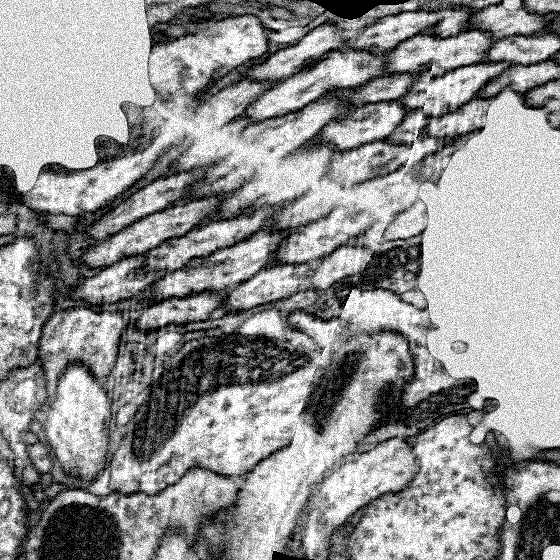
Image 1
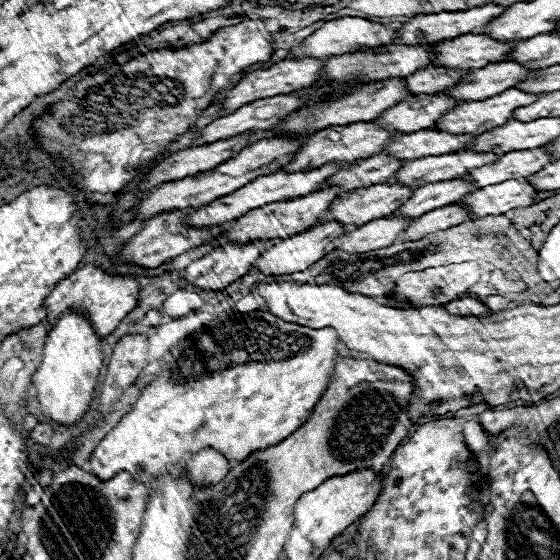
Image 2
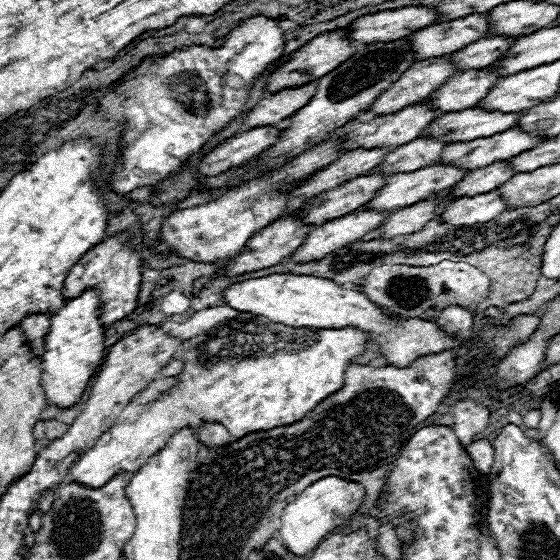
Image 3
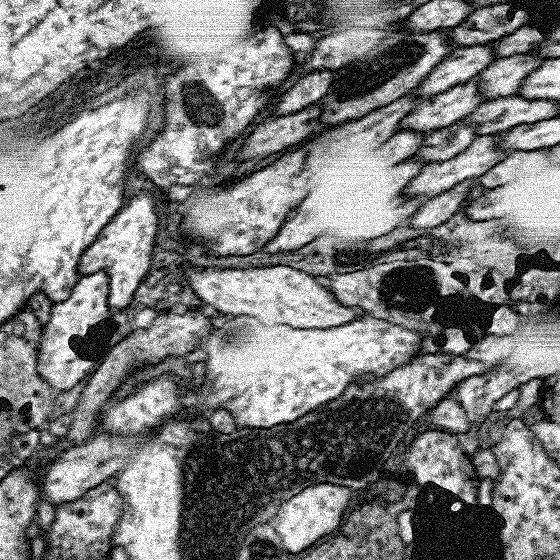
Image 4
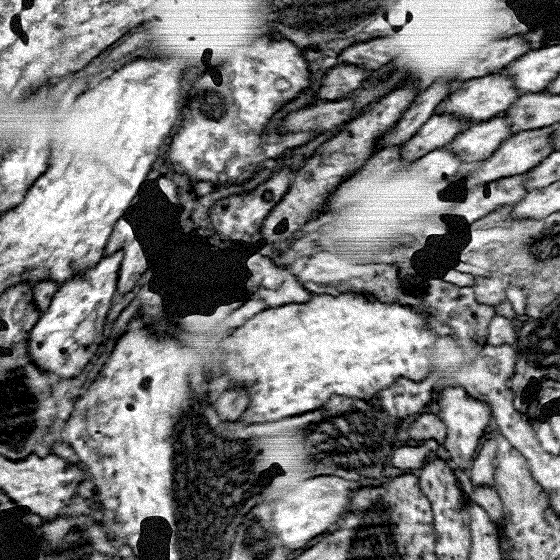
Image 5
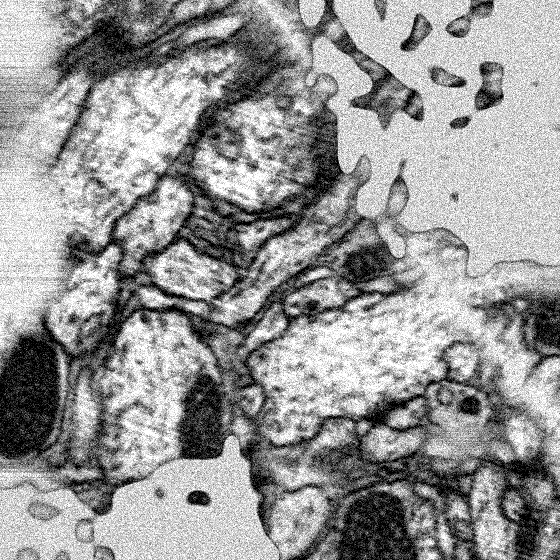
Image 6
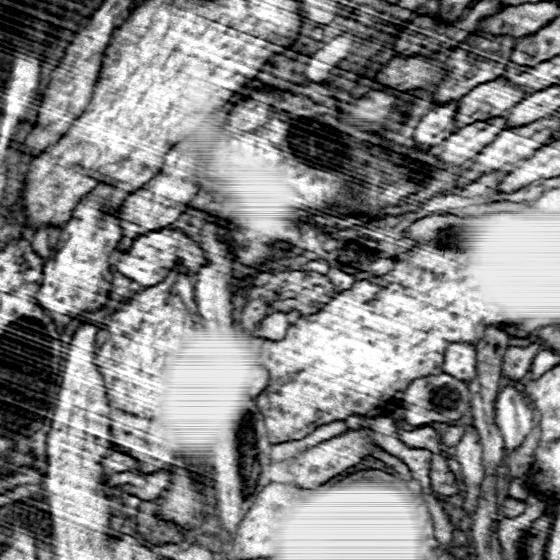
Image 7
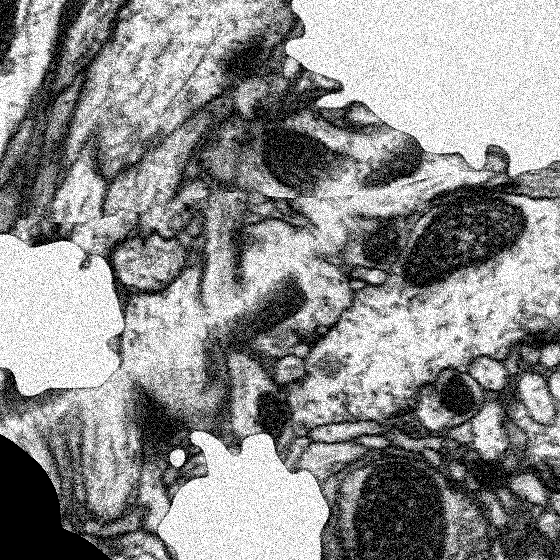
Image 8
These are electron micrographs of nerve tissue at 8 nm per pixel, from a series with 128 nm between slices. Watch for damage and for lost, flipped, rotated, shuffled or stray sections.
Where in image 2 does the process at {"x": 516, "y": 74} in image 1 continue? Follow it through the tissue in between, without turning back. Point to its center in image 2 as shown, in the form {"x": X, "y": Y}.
{"x": 556, "y": 103}

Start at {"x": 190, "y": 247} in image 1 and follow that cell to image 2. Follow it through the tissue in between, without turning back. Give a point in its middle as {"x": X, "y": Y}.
{"x": 283, "y": 187}

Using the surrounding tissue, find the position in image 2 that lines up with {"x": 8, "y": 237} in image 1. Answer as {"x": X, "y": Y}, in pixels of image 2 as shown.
{"x": 11, "y": 218}

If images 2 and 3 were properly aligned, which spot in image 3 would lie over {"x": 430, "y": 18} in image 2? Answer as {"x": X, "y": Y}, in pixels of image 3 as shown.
{"x": 437, "y": 2}

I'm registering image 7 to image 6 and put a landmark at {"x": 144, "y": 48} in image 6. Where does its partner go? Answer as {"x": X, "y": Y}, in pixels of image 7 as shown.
{"x": 137, "y": 39}

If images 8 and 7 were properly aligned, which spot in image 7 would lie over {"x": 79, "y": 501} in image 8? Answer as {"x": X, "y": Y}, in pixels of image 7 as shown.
{"x": 47, "y": 505}

